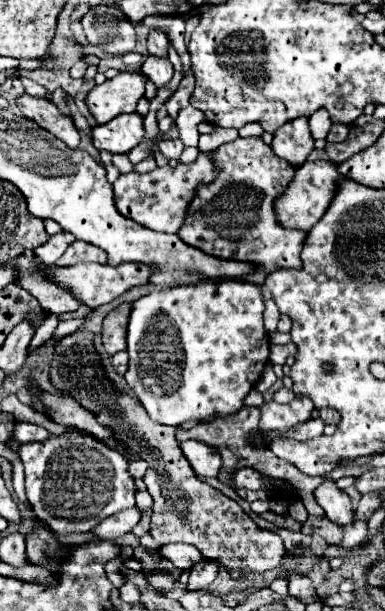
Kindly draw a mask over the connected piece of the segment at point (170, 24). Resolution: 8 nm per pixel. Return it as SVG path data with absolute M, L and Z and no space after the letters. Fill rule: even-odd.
M147 16L147 20L143 20L143 24L153 28L153 30L161 30L169 38L173 48L181 56L181 62L183 62L185 72L187 72L191 66L191 60L189 60L189 52L187 52L185 40L183 40L185 20L181 16Z

